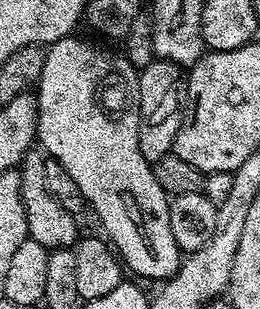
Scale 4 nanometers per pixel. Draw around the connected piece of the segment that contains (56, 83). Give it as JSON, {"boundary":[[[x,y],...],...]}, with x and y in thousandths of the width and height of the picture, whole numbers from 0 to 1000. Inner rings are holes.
{"boundary":[[[269,120],[231,126],[185,142],[173,194],[165,197],[165,236],[135,272],[135,304],[142,314],[142,463],[165,479],[169,498],[196,515],[219,515],[273,573],[288,573],[288,599],[304,599],[304,625],[319,625],[331,660],[373,693],[381,718],[404,731],[400,757],[415,783],[442,803],[469,854],[496,864],[527,890],[546,890],[558,903],[604,903],[631,909],[696,867],[704,848],[704,816],[673,780],[673,754],[658,754],[658,689],[650,686],[654,634],[635,628],[635,615],[612,599],[596,573],[581,531],[558,518],[550,495],[535,482],[535,327],[542,324],[542,278],[527,259],[531,233],[504,214],[477,175],[415,165],[404,152],[369,152],[358,139],[338,139],[327,126]]]}

